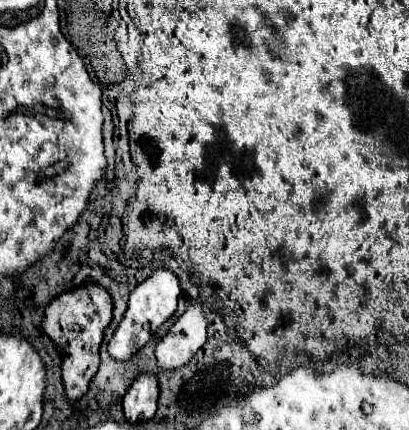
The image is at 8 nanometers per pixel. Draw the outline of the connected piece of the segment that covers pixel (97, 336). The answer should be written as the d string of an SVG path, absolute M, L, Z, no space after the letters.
M84 283L82 287L60 293L46 307L42 329L56 343L62 355L62 379L70 401L80 399L88 391L88 383L98 371L98 363L100 363L98 349L110 319L112 319L112 297L98 283Z

